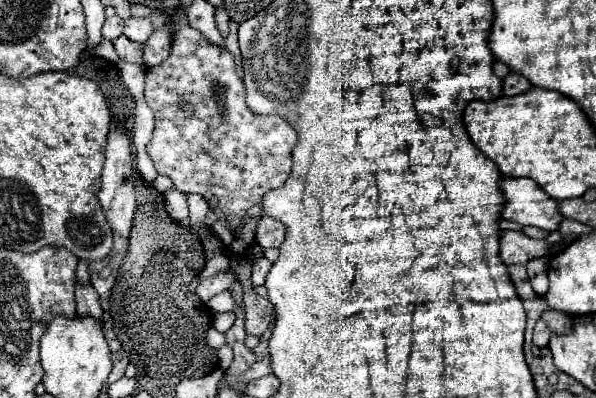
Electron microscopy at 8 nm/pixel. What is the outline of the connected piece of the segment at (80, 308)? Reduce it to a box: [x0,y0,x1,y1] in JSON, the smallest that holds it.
[76,283,102,319]

